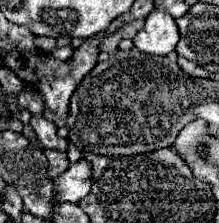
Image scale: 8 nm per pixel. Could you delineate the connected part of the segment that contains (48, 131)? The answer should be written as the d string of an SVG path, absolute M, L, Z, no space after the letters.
M43 115L33 117L33 119L31 119L31 127L33 127L39 143L41 143L45 149L67 151L67 141L57 135L57 125L51 123L51 121L47 121Z

